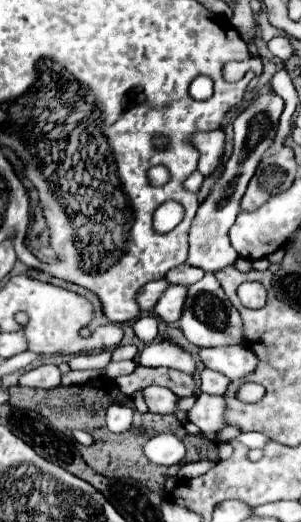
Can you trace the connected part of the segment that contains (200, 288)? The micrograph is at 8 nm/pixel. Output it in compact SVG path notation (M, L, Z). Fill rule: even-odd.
M205 274L203 280L191 284L187 288L187 302L183 306L183 314L179 318L179 328L189 342L195 346L229 346L241 344L241 316L231 306L227 294L223 292L221 284L215 280L213 274Z

